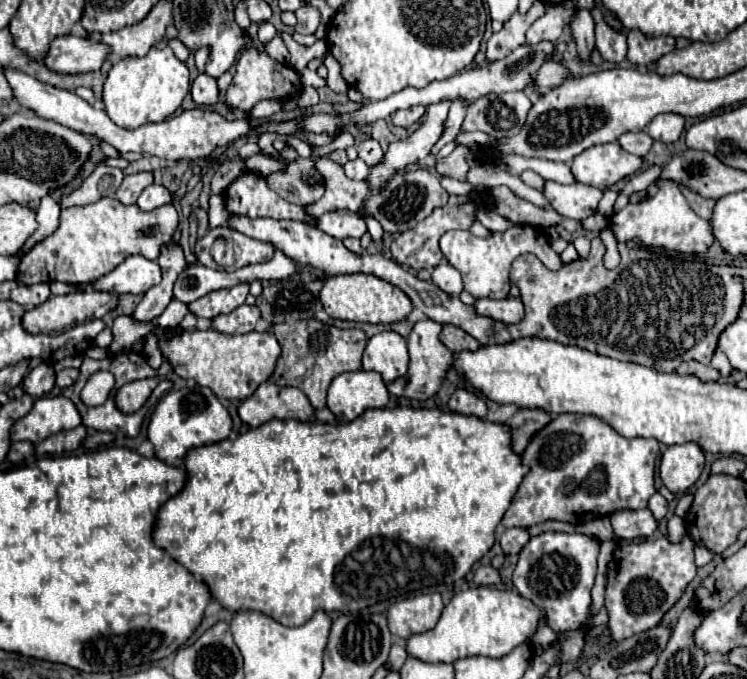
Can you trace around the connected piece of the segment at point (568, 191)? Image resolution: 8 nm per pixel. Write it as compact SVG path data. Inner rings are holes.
M547 181L543 195L549 199L551 207L559 215L571 219L585 219L587 215L597 213L597 203L603 197L603 191L583 183L561 185L555 181Z

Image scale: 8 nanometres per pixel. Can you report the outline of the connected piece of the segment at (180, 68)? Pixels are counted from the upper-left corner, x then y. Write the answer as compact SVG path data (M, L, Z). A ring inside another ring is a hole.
M159 41L145 57L123 57L117 61L103 87L103 103L107 115L125 129L135 129L145 123L159 123L171 117L183 97L189 93L189 69L179 61L167 41Z

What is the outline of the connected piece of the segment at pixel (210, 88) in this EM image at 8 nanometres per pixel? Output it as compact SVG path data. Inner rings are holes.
M201 73L193 85L191 85L191 95L193 95L193 101L195 105L199 107L211 107L217 103L217 97L219 97L219 91L217 91L217 81L215 79L209 79L209 75Z

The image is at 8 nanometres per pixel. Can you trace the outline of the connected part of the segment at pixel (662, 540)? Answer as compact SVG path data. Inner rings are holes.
M685 533L677 543L671 543L667 535L643 543L619 543L613 559L607 565L605 609L609 615L607 627L611 641L621 643L631 635L657 627L663 621L665 613L675 607L687 585L697 575L693 549L695 541L689 537L689 533Z

